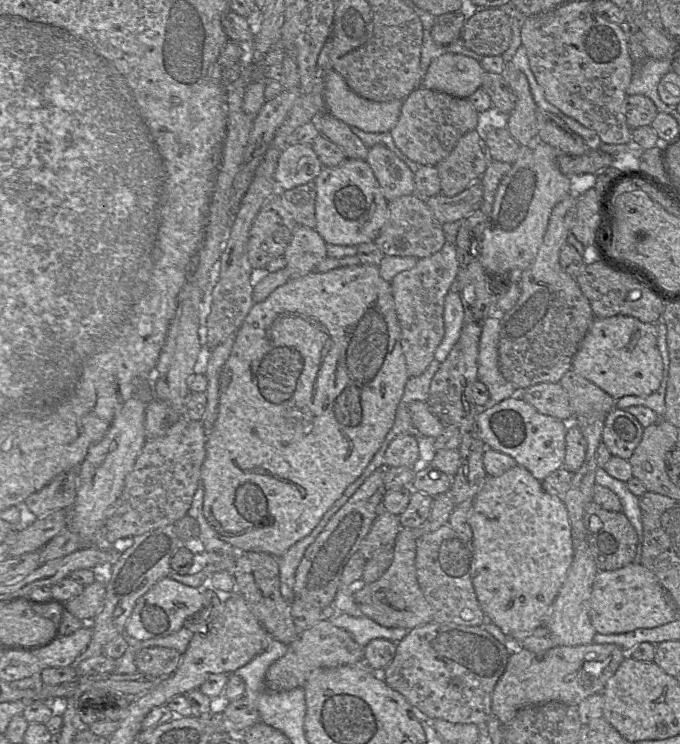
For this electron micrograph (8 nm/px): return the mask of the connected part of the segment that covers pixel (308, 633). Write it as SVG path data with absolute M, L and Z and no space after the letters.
M323 619L301 632L298 638L288 645L285 655L269 667L265 677L266 687L274 692L304 688L311 674L317 670L364 663L363 650L349 632L335 626L330 620Z

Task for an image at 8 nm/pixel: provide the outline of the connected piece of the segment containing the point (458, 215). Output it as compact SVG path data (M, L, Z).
M480 179L471 183L455 196L438 194L425 200L427 206L440 224L463 221L474 211L480 209L483 200L483 187Z

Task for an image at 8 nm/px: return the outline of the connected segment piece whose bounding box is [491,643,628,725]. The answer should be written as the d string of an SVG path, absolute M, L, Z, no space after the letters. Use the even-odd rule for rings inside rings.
M514 644L506 669L492 694L492 715L505 725L523 707L550 701L578 706L587 697L602 693L628 653L615 644L556 645L543 654Z

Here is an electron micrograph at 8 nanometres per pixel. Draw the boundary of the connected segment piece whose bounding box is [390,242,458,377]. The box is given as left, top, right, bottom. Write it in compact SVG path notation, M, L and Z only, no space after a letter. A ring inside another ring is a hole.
M445 242L436 253L418 259L415 266L399 272L390 282L397 318L400 324L400 341L410 377L421 375L432 362L436 349L444 336L444 301L458 273L456 243Z

